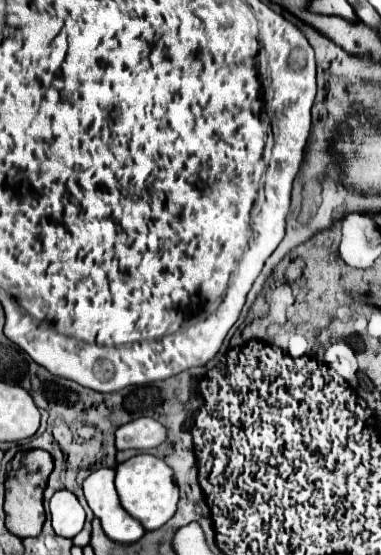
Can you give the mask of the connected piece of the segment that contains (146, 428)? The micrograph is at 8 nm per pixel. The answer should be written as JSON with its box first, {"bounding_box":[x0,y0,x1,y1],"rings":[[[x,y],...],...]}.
{"bounding_box":[116,417,166,449],"rings":[[[140,417],[134,423],[122,425],[116,431],[116,447],[118,449],[152,449],[166,441],[166,429],[160,421],[152,417]]]}

